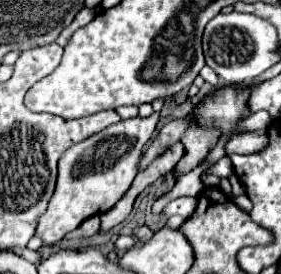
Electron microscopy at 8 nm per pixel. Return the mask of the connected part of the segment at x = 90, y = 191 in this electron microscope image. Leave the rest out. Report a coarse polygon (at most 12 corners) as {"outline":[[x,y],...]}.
{"outline":[[159,113],[69,147],[35,237],[61,241],[131,187]]}

